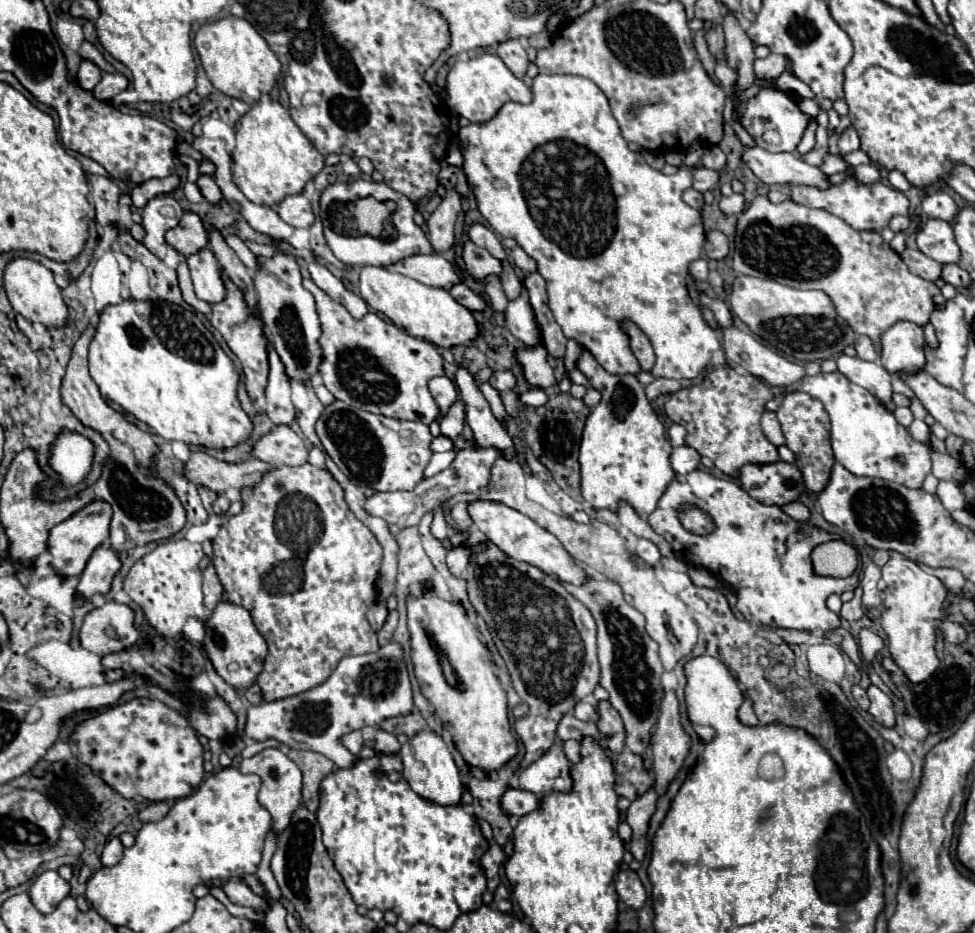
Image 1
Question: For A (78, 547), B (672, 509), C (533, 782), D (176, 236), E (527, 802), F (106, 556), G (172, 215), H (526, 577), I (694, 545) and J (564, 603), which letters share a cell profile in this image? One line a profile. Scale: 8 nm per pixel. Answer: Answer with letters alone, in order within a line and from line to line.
A
B I
C
D
E
F
G
H J

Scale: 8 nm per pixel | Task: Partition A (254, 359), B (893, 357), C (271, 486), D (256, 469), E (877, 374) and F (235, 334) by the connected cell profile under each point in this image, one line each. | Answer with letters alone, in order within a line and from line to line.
A F
B
C
D
E

